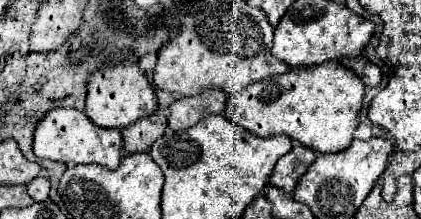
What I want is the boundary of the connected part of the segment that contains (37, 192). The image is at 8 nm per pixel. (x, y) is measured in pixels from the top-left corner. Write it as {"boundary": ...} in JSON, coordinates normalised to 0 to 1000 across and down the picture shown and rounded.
{"boundary":[[[88,804],[88,813],[78,813],[78,822],[64,840],[69,895],[74,895],[83,922],[112,913],[112,904],[116,904],[116,858],[121,858],[121,831],[116,831],[116,813],[107,813],[107,804]]]}

